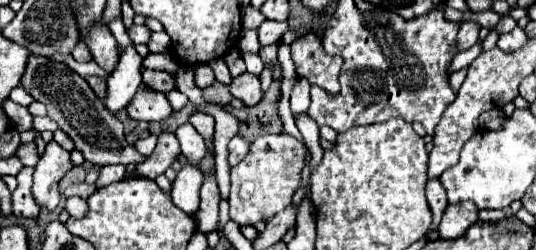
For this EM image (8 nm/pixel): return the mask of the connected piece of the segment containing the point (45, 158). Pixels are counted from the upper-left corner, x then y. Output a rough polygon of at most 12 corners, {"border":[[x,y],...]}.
{"border":[[56,141],[36,165],[34,199],[42,209],[60,205],[58,181],[74,165]]}

